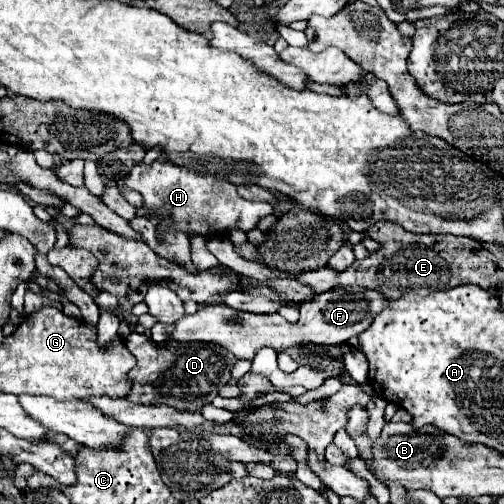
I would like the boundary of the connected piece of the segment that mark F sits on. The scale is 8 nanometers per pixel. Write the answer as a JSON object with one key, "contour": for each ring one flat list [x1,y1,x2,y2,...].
{"contour":[[346,286,346,288,334,288,330,292,318,294,316,300,304,302,300,306,300,322,290,324,280,314,250,314,250,312,238,312,230,306,200,306,196,314,184,316,176,322,176,328,170,338,176,338,178,342,214,342,222,348,230,350,236,358,252,360,254,354,270,346,276,352,292,346,300,346,306,342,314,342,318,346,340,346,348,342,350,338,364,332,374,318,386,310,388,298,384,298,380,292,370,292,362,286]]}

